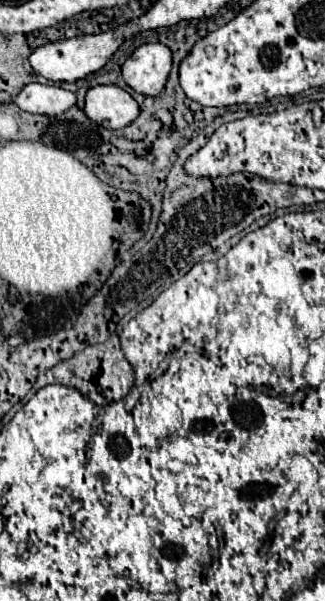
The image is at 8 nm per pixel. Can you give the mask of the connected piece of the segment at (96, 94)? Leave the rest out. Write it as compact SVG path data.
M97 85L87 91L85 115L105 129L123 129L139 113L139 103L117 85Z

